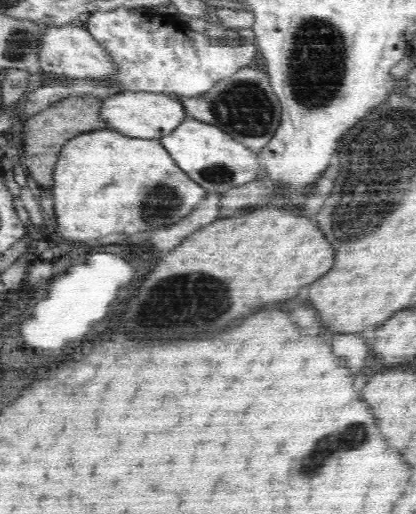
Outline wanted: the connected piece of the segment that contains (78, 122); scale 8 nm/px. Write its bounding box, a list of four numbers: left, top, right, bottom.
[23,96,106,190]

